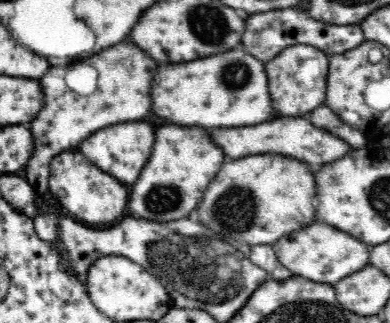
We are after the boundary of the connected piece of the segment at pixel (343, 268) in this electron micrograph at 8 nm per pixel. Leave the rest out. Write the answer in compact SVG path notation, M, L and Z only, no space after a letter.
M316 221L299 231L289 233L271 246L273 246L279 261L294 276L319 283L337 283L343 277L359 271L361 267L365 267L369 263L369 249L363 241L321 221Z

